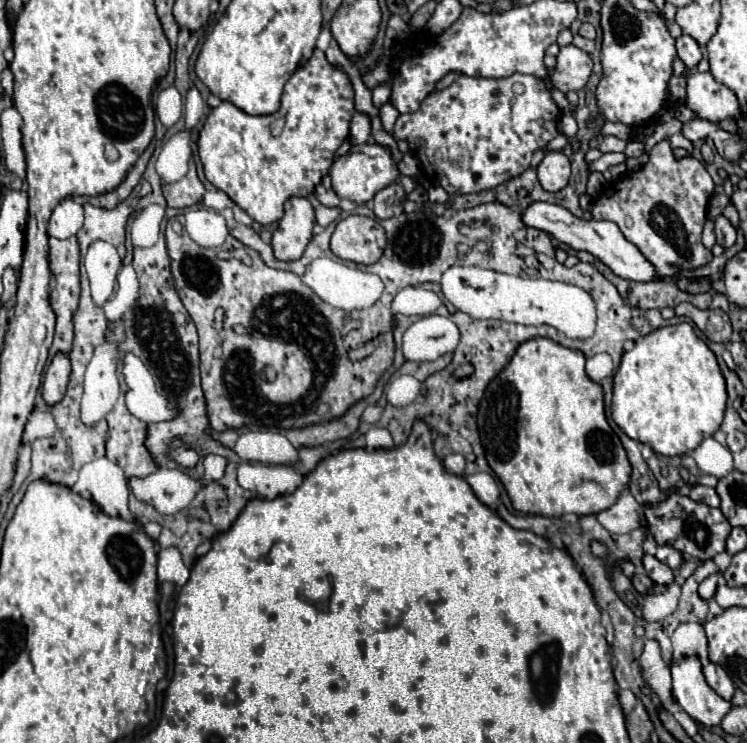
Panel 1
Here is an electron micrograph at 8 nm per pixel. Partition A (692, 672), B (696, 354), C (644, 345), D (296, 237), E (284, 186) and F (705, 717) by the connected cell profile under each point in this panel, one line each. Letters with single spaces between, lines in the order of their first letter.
A F
B C
D
E

